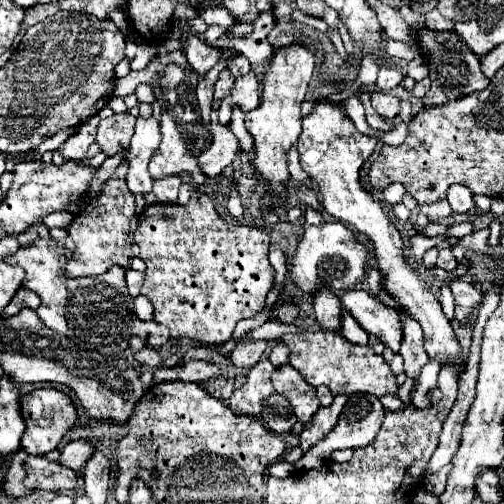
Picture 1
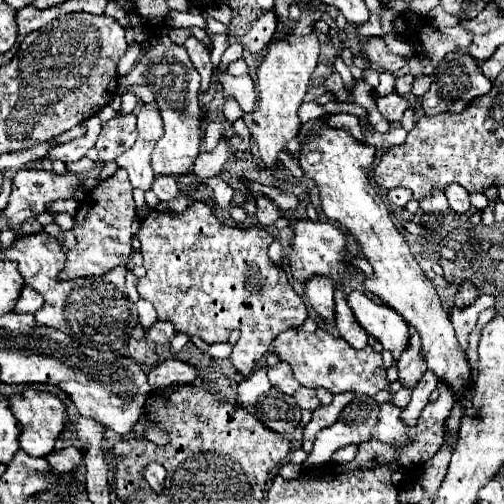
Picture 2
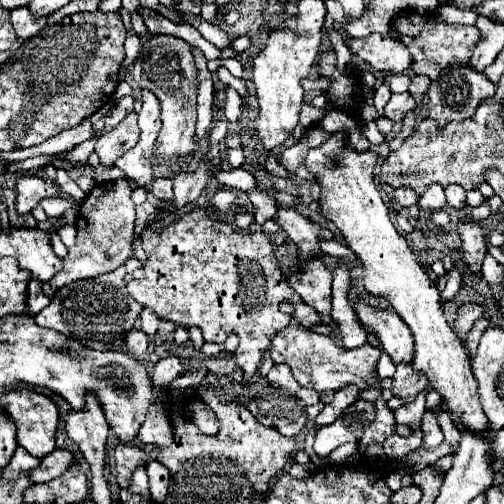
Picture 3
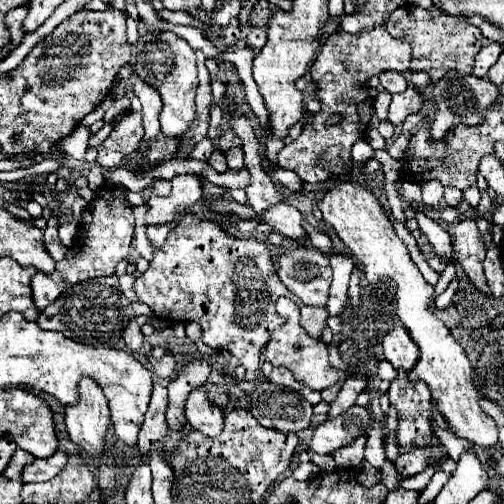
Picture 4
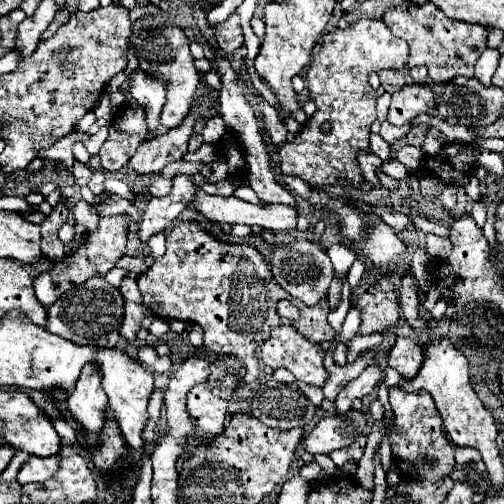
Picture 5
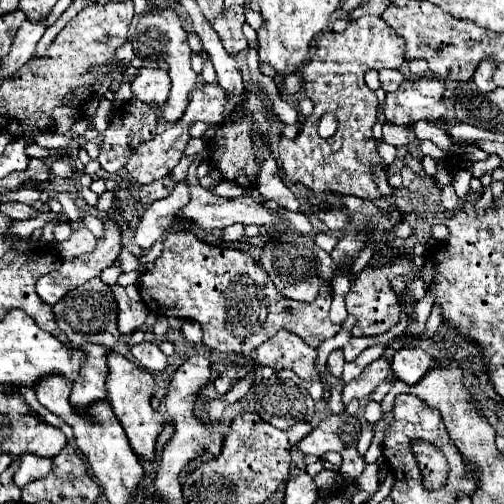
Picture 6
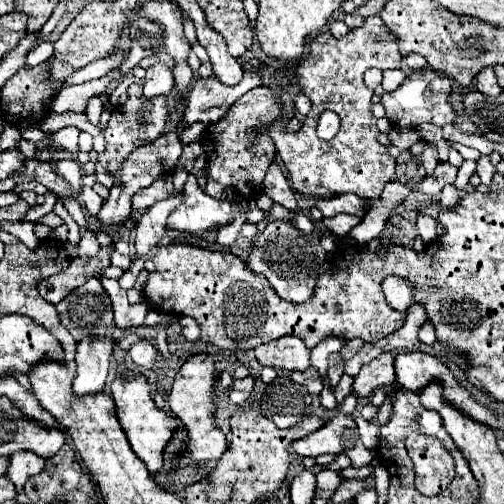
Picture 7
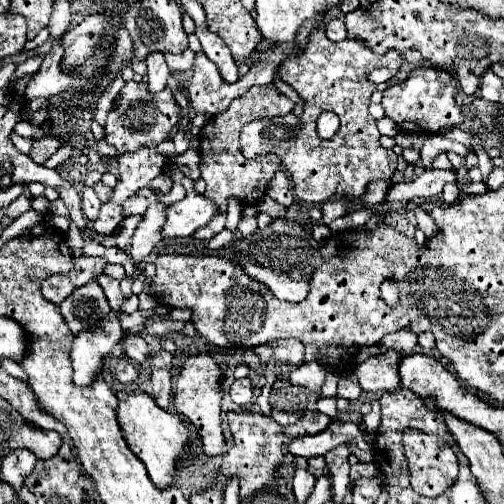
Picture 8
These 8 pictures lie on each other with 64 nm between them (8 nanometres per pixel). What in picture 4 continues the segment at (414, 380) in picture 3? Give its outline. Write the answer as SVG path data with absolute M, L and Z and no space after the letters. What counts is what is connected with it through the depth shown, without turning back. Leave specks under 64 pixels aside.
M398 372L398 378L394 382L390 382L390 390L388 390L388 398L390 404L398 410L398 428L396 428L396 444L400 444L402 452L410 452L414 448L426 448L426 446L440 446L442 448L442 458L438 460L428 460L428 466L436 466L442 460L448 458L446 448L438 442L438 438L432 432L432 398L428 392L426 384L408 384L408 374L406 372Z

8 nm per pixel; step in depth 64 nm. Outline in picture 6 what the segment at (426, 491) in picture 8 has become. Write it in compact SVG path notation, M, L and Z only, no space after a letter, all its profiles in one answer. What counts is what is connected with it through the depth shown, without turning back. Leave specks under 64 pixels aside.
M416 440L412 444L412 452L414 452L416 462L420 466L420 476L422 476L424 488L426 490L440 490L446 484L448 470L450 470L446 456L426 440Z

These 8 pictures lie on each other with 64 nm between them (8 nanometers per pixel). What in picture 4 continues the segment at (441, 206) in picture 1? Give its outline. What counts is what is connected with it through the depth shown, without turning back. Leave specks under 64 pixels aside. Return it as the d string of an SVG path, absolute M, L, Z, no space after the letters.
M434 180L434 182L426 182L422 184L422 200L426 206L436 206L442 202L442 192L444 192L444 186Z

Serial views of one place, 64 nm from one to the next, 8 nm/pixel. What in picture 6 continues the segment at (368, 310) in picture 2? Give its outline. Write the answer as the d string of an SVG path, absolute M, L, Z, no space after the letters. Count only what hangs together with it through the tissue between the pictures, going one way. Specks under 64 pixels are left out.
M402 348L392 358L394 376L408 386L418 384L428 374L428 370L432 370L434 366L436 366L434 358L428 356L420 348L418 350L416 348Z

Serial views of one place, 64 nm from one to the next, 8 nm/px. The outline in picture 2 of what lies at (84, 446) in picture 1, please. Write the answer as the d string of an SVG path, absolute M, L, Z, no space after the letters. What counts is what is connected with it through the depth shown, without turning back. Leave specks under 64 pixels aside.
M68 446L68 448L60 450L60 452L48 454L46 460L50 464L48 472L52 472L52 474L58 476L58 474L74 472L80 466L80 462L82 462L82 452L78 448L74 448L74 446Z

